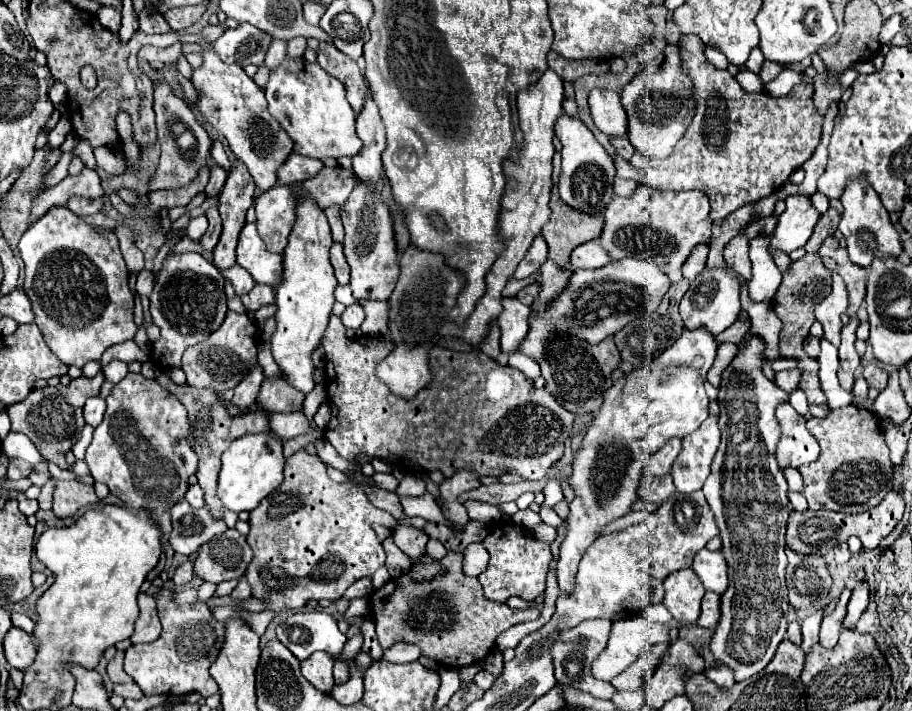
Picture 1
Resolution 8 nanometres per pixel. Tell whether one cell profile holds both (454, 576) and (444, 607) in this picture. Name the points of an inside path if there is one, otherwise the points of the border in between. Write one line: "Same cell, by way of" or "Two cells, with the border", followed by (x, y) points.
Same cell, by way of (452, 592)

